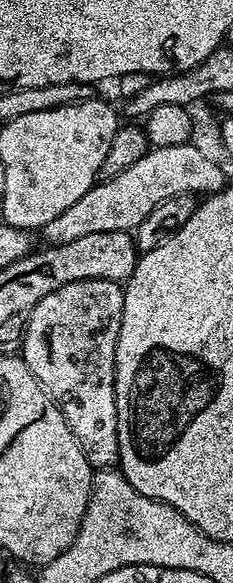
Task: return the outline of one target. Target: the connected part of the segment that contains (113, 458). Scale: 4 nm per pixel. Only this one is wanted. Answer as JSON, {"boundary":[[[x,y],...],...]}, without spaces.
{"boundary":[[[78,280],[72,284],[61,286],[57,290],[53,290],[53,294],[41,298],[41,302],[37,302],[37,306],[31,311],[31,316],[27,319],[27,327],[21,337],[21,345],[23,344],[21,359],[29,366],[29,370],[33,370],[37,382],[41,382],[41,386],[51,396],[53,403],[59,407],[61,414],[65,418],[65,422],[69,426],[69,430],[73,434],[73,438],[77,442],[77,446],[81,446],[81,454],[85,454],[85,458],[90,462],[92,469],[95,470],[111,470],[119,463],[119,447],[117,446],[117,406],[115,405],[115,355],[117,354],[117,338],[121,330],[122,317],[123,288],[120,287],[116,281]]]}

